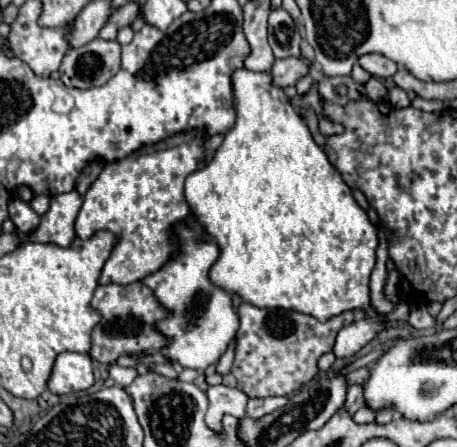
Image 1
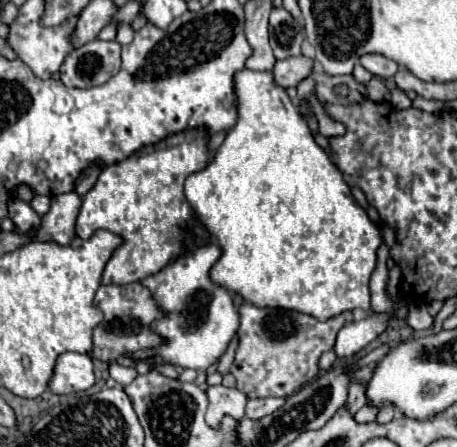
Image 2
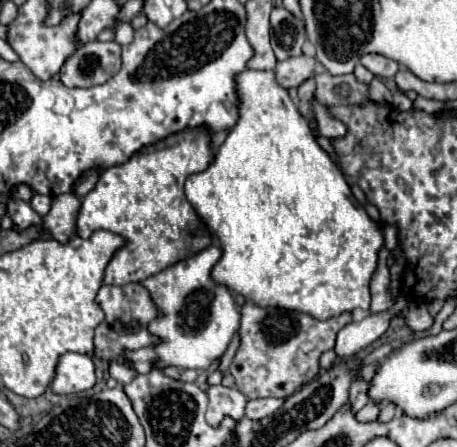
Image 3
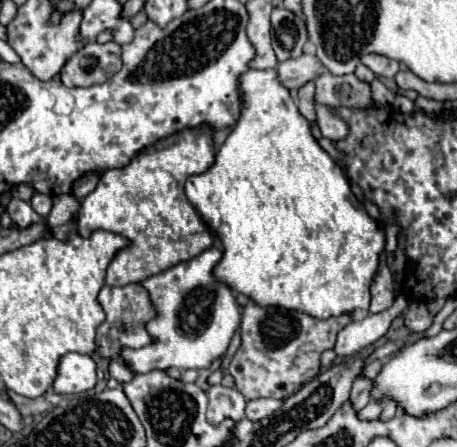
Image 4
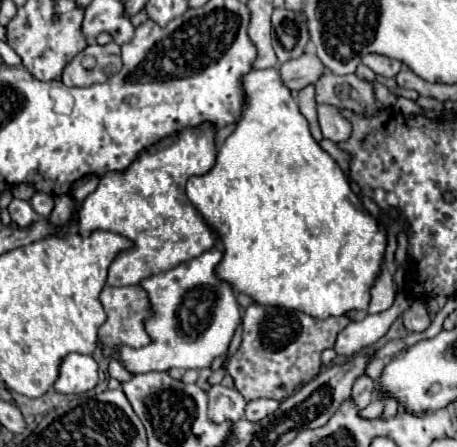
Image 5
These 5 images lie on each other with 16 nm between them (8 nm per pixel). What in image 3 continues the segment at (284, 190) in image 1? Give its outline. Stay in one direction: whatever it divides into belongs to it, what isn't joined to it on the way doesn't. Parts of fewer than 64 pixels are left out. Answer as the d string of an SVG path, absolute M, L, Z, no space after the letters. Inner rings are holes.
M246 70L238 78L238 96L240 96L240 118L236 126L230 130L224 144L218 148L214 162L200 174L192 174L186 180L186 198L194 206L200 220L206 224L206 228L220 240L222 244L222 258L214 266L212 276L216 282L228 286L230 290L246 296L250 302L258 306L274 306L274 308L286 308L286 310L298 310L304 314L310 314L318 320L328 320L332 316L340 316L342 312L352 312L356 308L368 310L370 306L370 280L378 268L378 254L384 246L384 234L382 228L366 214L366 210L358 204L354 198L340 166L324 152L316 138L312 136L312 130L308 126L308 120L298 112L298 106L292 102L288 90L278 84L274 70Z

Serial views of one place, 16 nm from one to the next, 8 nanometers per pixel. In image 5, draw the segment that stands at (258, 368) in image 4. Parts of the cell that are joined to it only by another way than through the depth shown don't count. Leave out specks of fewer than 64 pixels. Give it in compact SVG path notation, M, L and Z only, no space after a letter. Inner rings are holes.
M252 304L246 308L242 320L242 344L230 358L226 370L234 378L234 386L246 402L258 398L286 400L296 392L296 388L310 382L320 372L320 352L324 348L332 348L336 334L350 322L346 316L320 320L304 312L262 304Z

